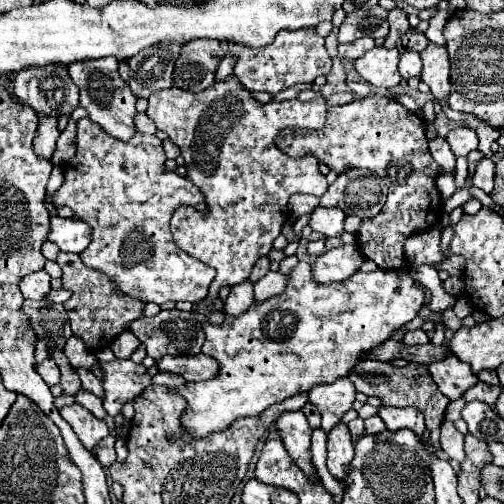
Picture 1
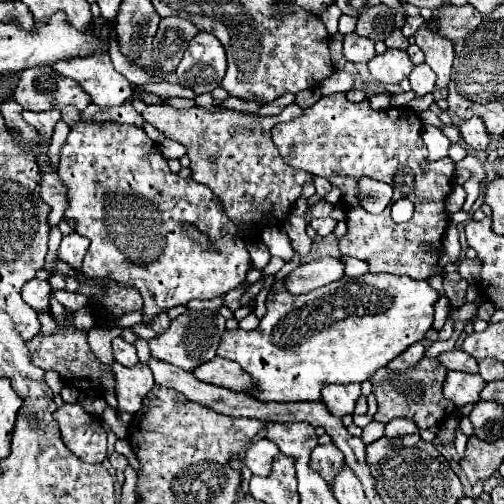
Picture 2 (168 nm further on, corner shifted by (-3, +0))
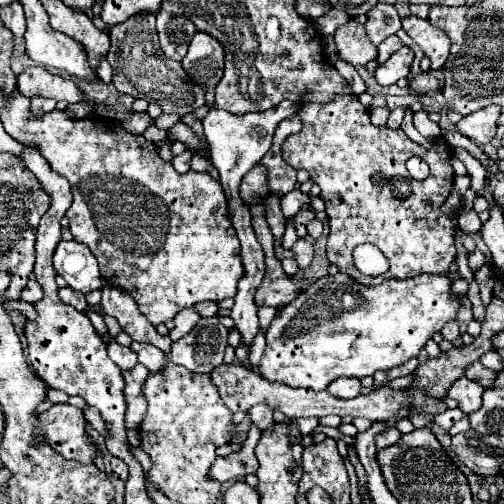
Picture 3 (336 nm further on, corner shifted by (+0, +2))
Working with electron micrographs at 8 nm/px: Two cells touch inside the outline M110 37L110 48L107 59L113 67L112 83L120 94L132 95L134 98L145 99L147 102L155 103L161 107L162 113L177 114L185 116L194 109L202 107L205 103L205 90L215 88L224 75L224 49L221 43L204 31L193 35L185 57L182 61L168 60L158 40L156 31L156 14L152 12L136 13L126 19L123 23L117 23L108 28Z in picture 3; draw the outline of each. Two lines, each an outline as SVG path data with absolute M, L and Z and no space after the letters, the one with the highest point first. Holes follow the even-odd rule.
M152 12L136 13L127 18L125 22L117 23L117 25L108 28L108 35L110 37L110 48L106 57L113 67L112 83L120 94L145 99L150 104L155 103L161 107L162 113L177 114L179 117L185 116L204 105L206 101L204 88L189 80L181 62L168 60L164 56L156 31L156 14Z
M204 31L193 35L181 65L189 80L206 89L215 88L224 75L224 49Z

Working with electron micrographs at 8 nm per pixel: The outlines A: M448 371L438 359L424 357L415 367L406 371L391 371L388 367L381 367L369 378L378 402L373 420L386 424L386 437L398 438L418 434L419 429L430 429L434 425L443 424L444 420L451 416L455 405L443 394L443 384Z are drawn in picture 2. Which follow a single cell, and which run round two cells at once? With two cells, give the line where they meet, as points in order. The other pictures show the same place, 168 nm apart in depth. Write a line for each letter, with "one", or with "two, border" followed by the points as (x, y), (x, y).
A: two, border (386, 424), (392, 418), (403, 417), (409, 418), (419, 428)

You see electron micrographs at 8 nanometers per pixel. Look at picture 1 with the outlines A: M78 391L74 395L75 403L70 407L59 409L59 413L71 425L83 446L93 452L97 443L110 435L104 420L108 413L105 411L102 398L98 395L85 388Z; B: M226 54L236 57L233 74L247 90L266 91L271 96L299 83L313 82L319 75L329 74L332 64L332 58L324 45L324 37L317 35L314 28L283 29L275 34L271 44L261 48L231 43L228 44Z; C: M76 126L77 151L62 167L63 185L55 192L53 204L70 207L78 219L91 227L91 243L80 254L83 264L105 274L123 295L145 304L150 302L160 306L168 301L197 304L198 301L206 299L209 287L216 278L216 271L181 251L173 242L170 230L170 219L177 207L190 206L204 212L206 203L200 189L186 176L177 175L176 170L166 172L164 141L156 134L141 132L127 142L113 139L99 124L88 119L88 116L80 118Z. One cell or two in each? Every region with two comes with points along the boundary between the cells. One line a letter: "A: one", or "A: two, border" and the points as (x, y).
A: two, border (75, 402), (78, 402), (103, 419)
B: one
C: one

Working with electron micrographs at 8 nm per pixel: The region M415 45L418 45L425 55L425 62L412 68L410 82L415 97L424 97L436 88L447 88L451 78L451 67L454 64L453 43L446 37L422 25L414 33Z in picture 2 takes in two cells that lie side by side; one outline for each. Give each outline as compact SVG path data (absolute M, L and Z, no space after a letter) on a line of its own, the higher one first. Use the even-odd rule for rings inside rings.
M422 25L414 33L415 45L418 45L425 55L425 63L436 74L436 88L447 88L451 78L451 67L454 64L453 43L446 37Z
M425 62L412 68L410 76L407 77L410 82L415 97L424 97L426 93L432 93L436 86L436 74Z

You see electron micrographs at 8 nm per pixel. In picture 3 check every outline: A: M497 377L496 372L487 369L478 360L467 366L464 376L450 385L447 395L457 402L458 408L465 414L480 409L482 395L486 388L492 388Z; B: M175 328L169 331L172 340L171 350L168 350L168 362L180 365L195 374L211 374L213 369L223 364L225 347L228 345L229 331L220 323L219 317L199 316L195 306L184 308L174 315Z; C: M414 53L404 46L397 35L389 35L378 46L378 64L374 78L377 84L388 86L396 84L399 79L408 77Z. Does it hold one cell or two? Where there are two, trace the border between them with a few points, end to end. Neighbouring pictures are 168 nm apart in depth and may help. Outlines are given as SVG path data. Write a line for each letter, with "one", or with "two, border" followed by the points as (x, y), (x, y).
A: two, border (464, 376), (475, 380), (486, 387)
B: two, border (199, 316), (195, 324), (184, 335), (172, 341)
C: two, border (404, 46), (401, 46), (379, 63)

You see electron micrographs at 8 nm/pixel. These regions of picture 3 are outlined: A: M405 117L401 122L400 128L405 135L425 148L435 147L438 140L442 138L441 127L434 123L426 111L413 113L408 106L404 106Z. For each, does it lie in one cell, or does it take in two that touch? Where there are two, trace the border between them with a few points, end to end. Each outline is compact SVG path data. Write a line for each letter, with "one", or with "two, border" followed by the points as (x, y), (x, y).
A: two, border (414, 113), (412, 115), (414, 127), (425, 138), (436, 143)

